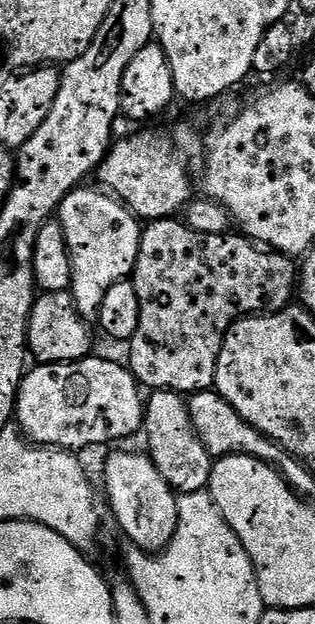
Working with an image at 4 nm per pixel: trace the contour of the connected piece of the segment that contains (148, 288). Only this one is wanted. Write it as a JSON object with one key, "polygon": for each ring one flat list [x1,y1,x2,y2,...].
{"polygon":[[174,217,171,219,152,220,142,230,139,257,135,261,131,282,135,293,139,297,139,325,135,329,132,339,128,340,127,343,127,347,129,347,127,366,133,372,142,388,148,389,150,392,178,391,180,395,188,397,196,395,199,391,208,391,214,386,215,373,219,365,219,353,223,349,225,335,231,329,233,323,236,323,238,319,248,319,250,315,264,315,274,311,281,311,294,302,295,292,299,287,299,267,290,256,281,255,277,251,262,249,252,239,247,239,240,233,226,233,223,235,195,233,195,229,185,226,180,218]]}

